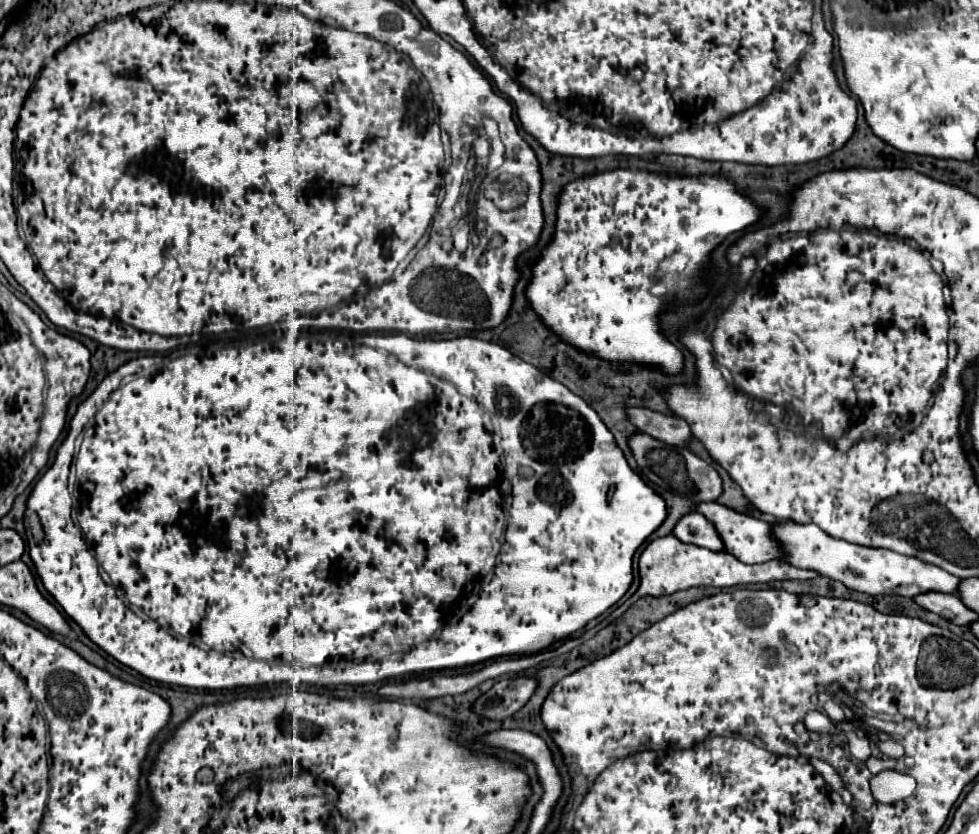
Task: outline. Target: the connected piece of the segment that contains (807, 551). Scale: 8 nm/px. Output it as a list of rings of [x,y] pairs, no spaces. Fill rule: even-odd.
[[[781,523],[773,527],[775,537],[781,541],[785,549],[785,559],[793,563],[795,567],[813,569],[829,579],[841,581],[849,589],[871,593],[871,595],[901,595],[901,597],[915,597],[921,593],[937,591],[937,593],[951,593],[957,595],[957,587],[961,579],[955,575],[949,575],[937,565],[925,563],[917,557],[901,555],[889,549],[875,549],[875,547],[861,547],[861,545],[849,545],[841,539],[835,539],[821,531],[817,525],[799,525],[799,523]]]

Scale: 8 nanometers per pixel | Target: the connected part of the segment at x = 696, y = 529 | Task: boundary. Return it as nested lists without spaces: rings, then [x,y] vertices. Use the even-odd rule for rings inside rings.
[[[689,513],[681,517],[673,529],[673,535],[685,543],[693,543],[709,551],[725,551],[725,543],[721,543],[717,529],[709,523],[709,519],[705,519],[705,515],[699,513]]]

